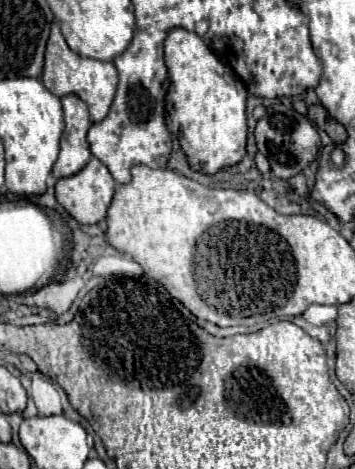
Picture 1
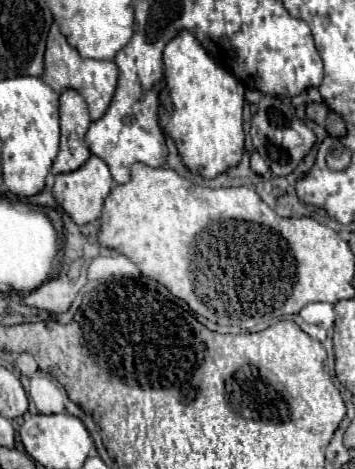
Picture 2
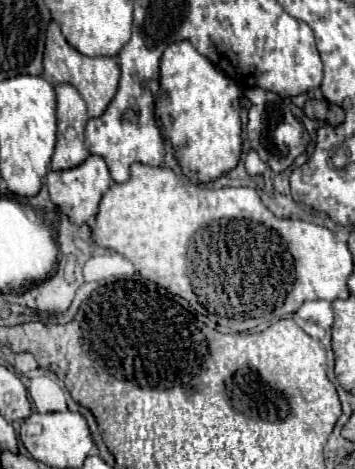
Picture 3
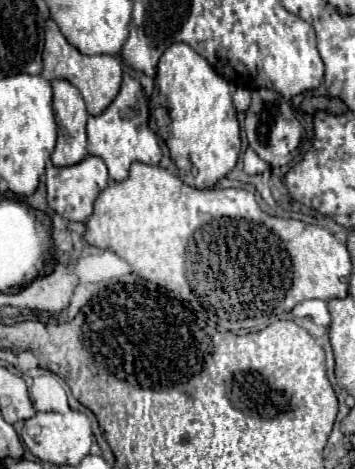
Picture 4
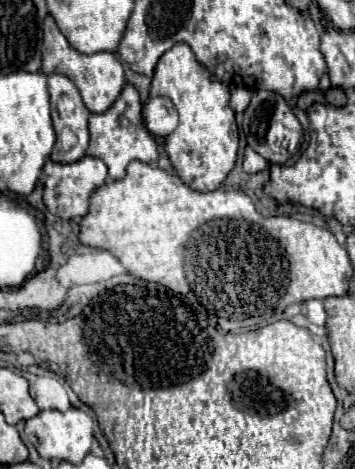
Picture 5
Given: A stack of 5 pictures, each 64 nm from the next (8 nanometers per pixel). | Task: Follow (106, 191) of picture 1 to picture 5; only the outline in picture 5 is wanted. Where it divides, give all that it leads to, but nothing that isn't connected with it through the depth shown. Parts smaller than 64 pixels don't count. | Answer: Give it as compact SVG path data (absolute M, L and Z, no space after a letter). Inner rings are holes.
M84 156L82 160L78 160L74 164L56 164L56 162L48 160L46 166L44 166L44 174L46 174L44 204L54 216L58 216L62 220L80 220L80 218L84 218L88 214L92 192L96 188L104 186L106 178L108 178L106 164L100 158L94 158L94 156Z

